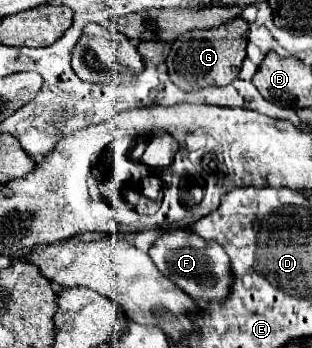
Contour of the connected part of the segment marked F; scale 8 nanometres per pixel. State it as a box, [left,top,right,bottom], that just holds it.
[149,229,231,301]

